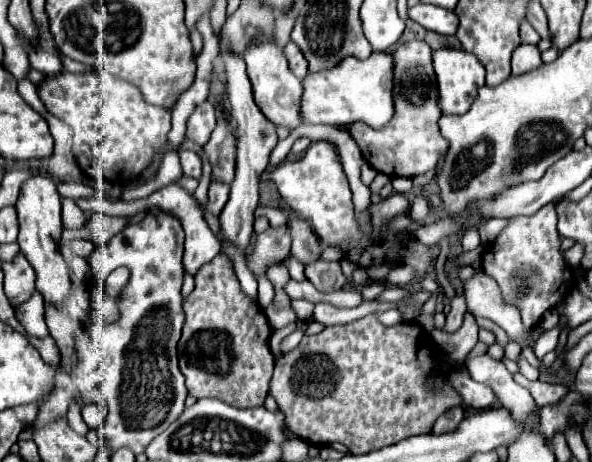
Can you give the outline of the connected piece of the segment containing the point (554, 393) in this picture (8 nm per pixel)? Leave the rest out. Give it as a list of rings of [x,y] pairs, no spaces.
[[[516,374],[514,380],[516,380],[520,386],[528,388],[530,394],[534,396],[534,400],[536,400],[540,406],[554,406],[554,404],[562,402],[562,400],[566,398],[566,394],[570,392],[570,388],[564,386],[564,384],[548,384],[548,382],[542,382],[542,380],[534,380],[534,382],[532,382],[532,380],[524,378],[522,374]]]

